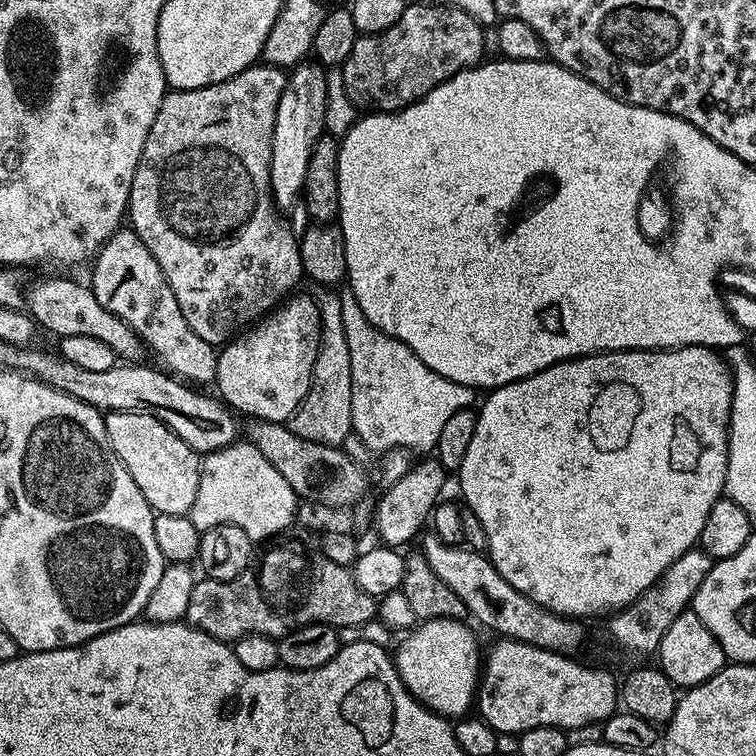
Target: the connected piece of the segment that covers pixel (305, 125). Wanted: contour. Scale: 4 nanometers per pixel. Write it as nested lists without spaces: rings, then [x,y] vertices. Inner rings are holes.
[[[305,62],[291,69],[288,85],[274,114],[274,134],[270,150],[270,186],[277,209],[289,210],[301,199],[306,169],[310,167],[310,154],[314,154],[314,146],[325,135],[326,90],[325,69],[319,63]]]

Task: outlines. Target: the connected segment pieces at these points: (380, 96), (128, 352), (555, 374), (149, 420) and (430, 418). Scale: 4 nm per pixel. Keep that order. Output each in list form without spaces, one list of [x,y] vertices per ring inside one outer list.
[[[446,2],[440,4],[412,4],[404,9],[402,18],[394,22],[385,32],[375,36],[372,34],[357,35],[354,50],[350,50],[350,58],[342,65],[346,94],[350,94],[350,102],[354,102],[360,110],[395,110],[413,104],[434,86],[449,80],[464,68],[475,68],[485,59],[485,29],[470,14],[461,8],[451,8]]]
[[[48,276],[45,280],[36,280],[26,288],[26,311],[41,329],[53,332],[56,338],[70,334],[89,335],[99,338],[114,350],[114,354],[124,362],[140,362],[145,359],[146,349],[140,335],[129,324],[122,322],[118,314],[110,314],[94,298],[91,287],[87,283],[79,284],[76,280],[67,280],[64,276]]]
[[[686,346],[667,350],[597,352],[595,356],[563,360],[530,378],[491,389],[485,395],[488,397],[484,405],[482,400],[476,412],[474,438],[470,438],[458,476],[463,503],[466,508],[468,503],[467,511],[476,516],[478,522],[482,522],[482,530],[486,530],[486,555],[498,574],[502,574],[514,590],[560,616],[600,616],[603,612],[612,614],[627,604],[633,604],[675,560],[697,547],[711,508],[725,495],[732,374],[733,369],[717,349]]]
[[[104,412],[106,438],[110,438],[110,446],[114,454],[126,466],[130,478],[134,478],[134,486],[142,490],[142,498],[156,514],[189,515],[194,506],[194,498],[198,498],[198,482],[200,481],[201,457],[170,426],[163,424],[158,418],[141,412]]]
[[[351,290],[340,292],[342,330],[346,330],[346,346],[350,350],[352,379],[352,431],[370,451],[383,454],[395,448],[407,448],[420,454],[435,449],[438,434],[458,410],[472,408],[477,393],[470,386],[450,382],[442,374],[434,374],[410,346],[398,342],[390,334],[378,330],[362,314],[362,306]]]

